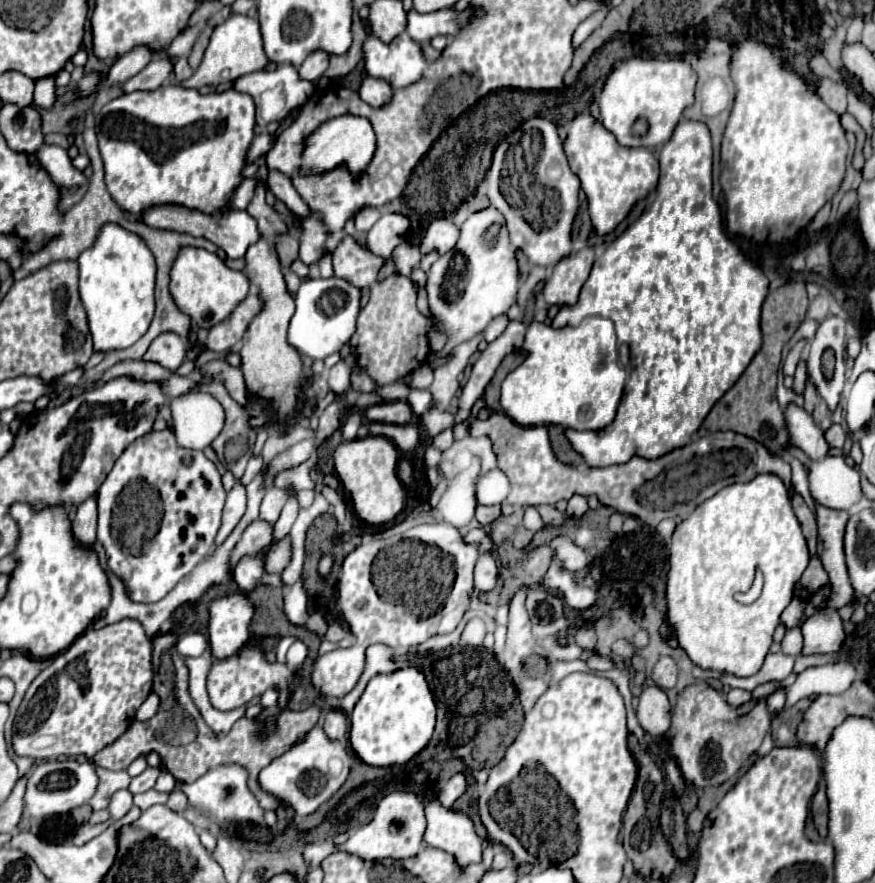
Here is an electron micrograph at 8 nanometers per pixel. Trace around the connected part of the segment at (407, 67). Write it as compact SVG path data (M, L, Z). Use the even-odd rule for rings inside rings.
M405 33L389 43L367 35L363 43L363 61L367 75L389 81L393 89L415 83L427 67L419 43L415 43Z

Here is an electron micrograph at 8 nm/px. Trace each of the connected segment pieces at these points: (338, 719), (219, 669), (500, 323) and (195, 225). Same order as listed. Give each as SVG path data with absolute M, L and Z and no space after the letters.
M329 711L327 717L325 717L325 725L323 725L325 733L329 739L337 739L337 741L345 741L347 739L347 731L349 731L349 725L347 725L347 717L341 713L341 711Z
M243 645L235 655L225 657L225 659L215 659L209 675L207 675L207 693L215 709L219 711L229 711L235 707L241 707L249 703L253 697L259 697L265 689L277 685L277 687L287 687L291 683L293 671L287 669L283 663L267 663L265 655L261 649L253 645Z
M503 315L503 317L495 317L495 321L491 321L491 323L487 325L485 333L483 333L485 341L487 341L487 343L489 343L489 341L495 341L495 339L505 331L507 323L509 323L509 317L507 317L507 315Z
M155 205L155 207L145 209L141 213L141 219L145 225L155 227L155 229L171 229L171 231L179 231L179 233L189 233L193 237L207 237L209 241L219 245L231 259L243 257L247 247L251 243L255 243L261 235L255 219L247 211L239 211L239 209L219 213L219 215L207 215L207 213L193 211L193 209L187 209L181 205Z

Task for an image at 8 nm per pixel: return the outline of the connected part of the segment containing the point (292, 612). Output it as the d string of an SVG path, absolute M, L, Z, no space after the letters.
M301 581L293 585L293 589L285 591L285 615L293 625L305 625L307 621L307 597Z

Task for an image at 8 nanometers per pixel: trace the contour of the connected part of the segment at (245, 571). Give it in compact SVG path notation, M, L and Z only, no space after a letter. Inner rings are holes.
M243 557L241 563L235 567L233 579L241 591L249 593L257 587L263 572L263 559L261 557Z

